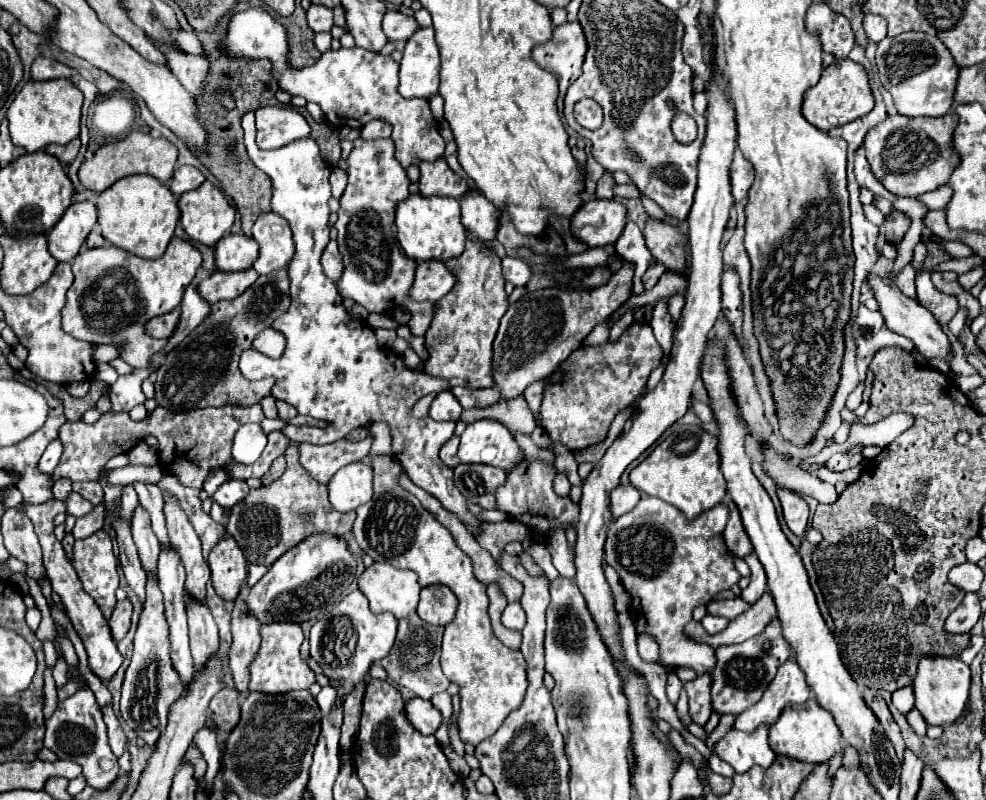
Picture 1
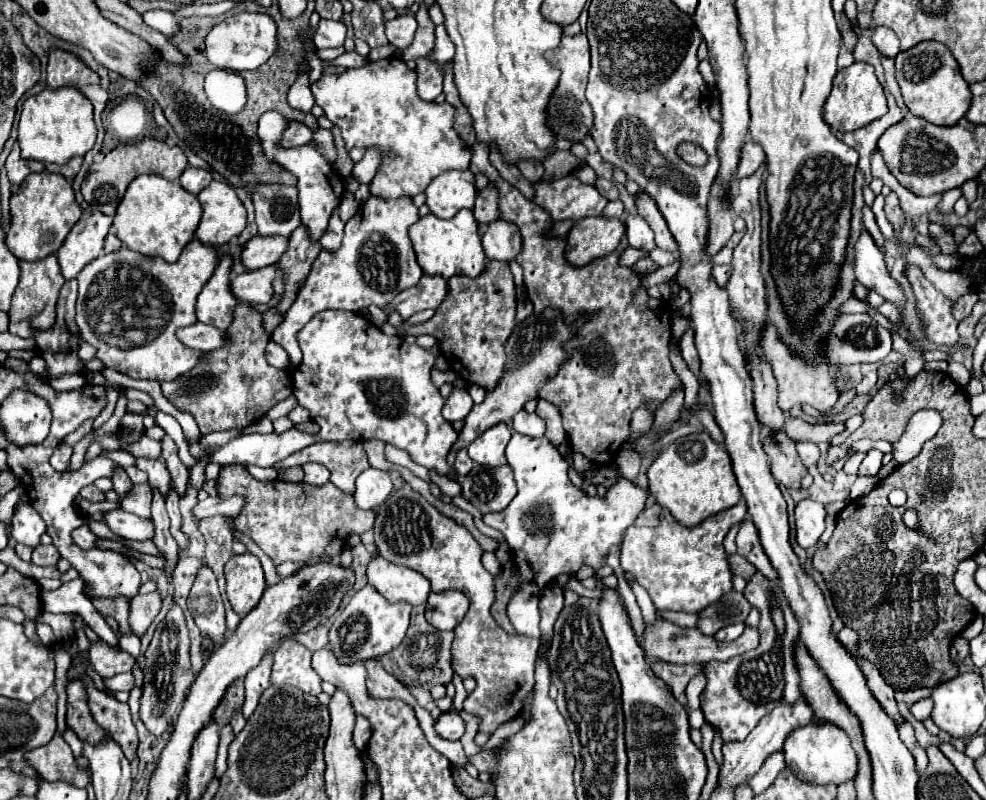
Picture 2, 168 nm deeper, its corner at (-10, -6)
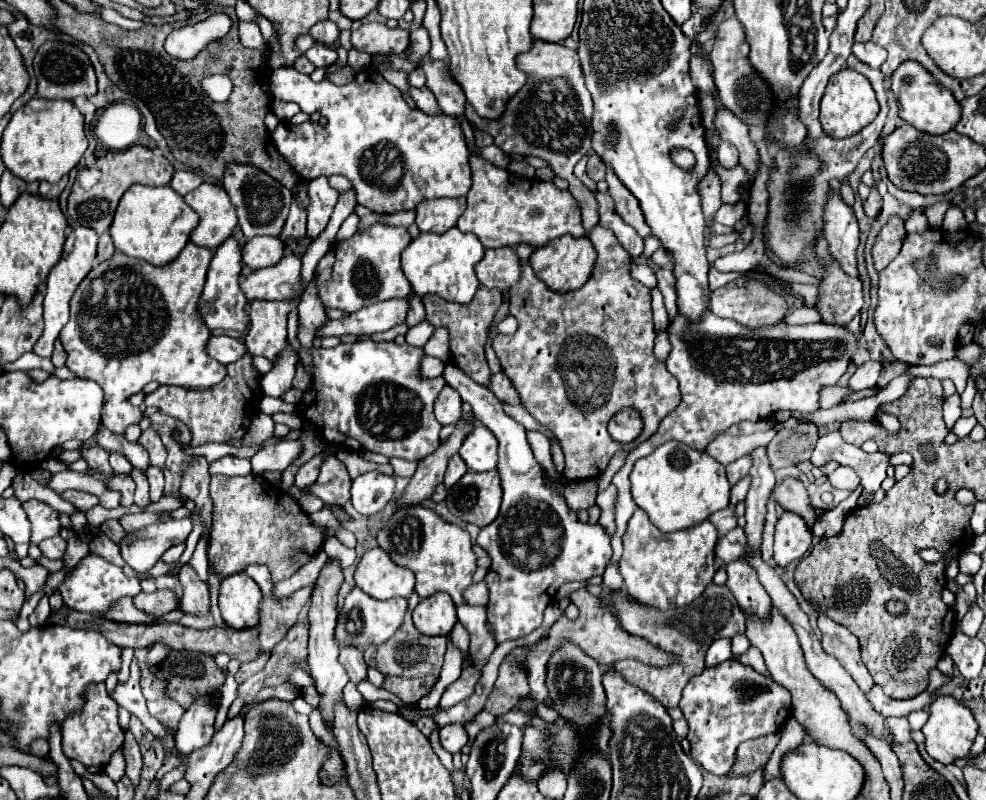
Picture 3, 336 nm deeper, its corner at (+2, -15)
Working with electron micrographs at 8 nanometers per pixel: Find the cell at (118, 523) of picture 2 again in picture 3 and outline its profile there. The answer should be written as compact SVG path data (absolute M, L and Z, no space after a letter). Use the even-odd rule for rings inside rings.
M191 518L151 524L139 532L127 534L127 538L121 544L121 554L125 562L135 570L137 578L145 580L149 578L149 570L163 556L163 552L169 550L173 544L185 542L191 528Z

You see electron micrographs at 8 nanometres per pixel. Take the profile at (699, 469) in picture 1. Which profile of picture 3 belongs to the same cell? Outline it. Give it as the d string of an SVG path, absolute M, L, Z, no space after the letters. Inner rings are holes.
M665 442L647 458L641 458L629 476L633 500L647 512L651 522L661 532L685 530L707 520L713 512L729 504L729 482L725 466L711 458L707 452L697 452L685 444Z

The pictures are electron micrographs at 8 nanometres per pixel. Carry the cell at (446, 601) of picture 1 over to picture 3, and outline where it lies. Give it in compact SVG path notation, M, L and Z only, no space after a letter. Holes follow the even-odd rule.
M433 594L417 604L413 610L413 622L419 632L425 632L427 636L447 636L457 622L455 604L445 594Z

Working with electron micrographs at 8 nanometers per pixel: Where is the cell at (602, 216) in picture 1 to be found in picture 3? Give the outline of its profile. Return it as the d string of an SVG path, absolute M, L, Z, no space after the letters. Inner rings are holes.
M561 236L549 244L545 244L545 248L535 248L535 252L529 258L529 266L533 268L535 276L547 284L549 290L553 292L571 292L581 288L587 278L589 272L593 270L593 260L597 258L595 248L591 244L589 238L571 238L571 236Z

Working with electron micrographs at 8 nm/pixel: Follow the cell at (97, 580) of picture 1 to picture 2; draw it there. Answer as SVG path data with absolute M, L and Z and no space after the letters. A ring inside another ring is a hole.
M89 595L89 601L93 603L93 607L103 615L103 617L113 617L117 621L119 630L123 634L134 634L129 629L127 623L127 611L129 611L129 599L125 599L123 595L115 597L115 599L105 599L105 597L95 597Z

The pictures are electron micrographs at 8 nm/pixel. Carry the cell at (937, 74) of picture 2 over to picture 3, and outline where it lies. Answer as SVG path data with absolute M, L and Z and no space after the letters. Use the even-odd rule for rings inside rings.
M905 62L901 64L893 76L891 76L891 92L895 94L897 102L899 102L899 116L909 122L911 126L915 126L921 132L927 134L945 134L949 130L955 128L955 124L961 118L961 106L959 102L953 98L953 94L947 88L941 88L933 76L929 76L929 72L925 72L925 68L921 68L915 62Z

